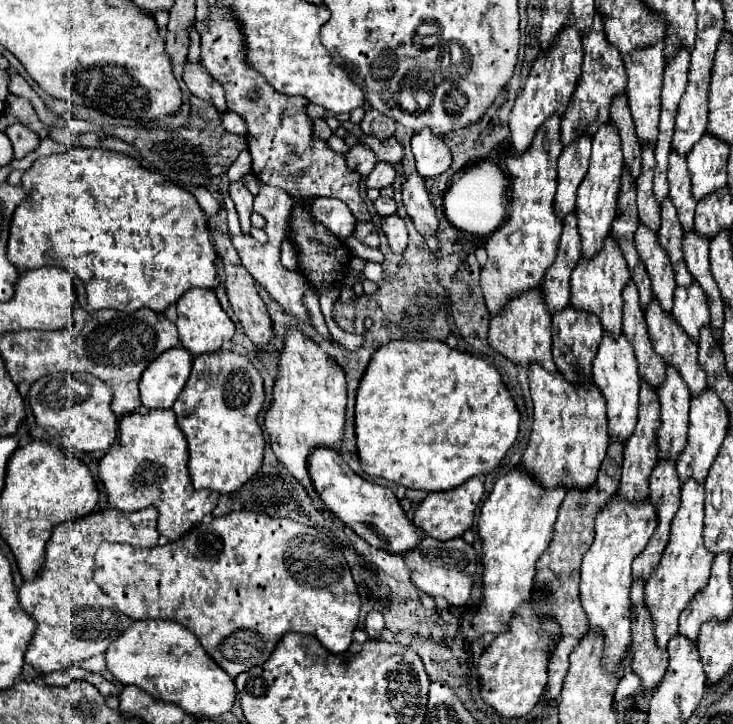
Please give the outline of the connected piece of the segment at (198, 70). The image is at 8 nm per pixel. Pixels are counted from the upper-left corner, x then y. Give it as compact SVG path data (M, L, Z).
M185 62L183 82L185 82L185 86L189 88L191 94L195 94L195 96L199 96L203 100L213 102L219 112L225 112L227 110L223 86L207 72L207 68L203 68L201 62L197 62L197 64Z

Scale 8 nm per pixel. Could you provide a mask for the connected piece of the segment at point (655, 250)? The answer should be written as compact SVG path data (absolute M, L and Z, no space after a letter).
M641 224L635 234L635 246L637 246L639 258L643 260L647 274L651 278L651 290L653 290L655 300L661 304L661 308L665 312L671 312L673 290L675 290L673 266L671 266L669 258L665 256L665 250L659 246L657 234L653 230L647 230Z

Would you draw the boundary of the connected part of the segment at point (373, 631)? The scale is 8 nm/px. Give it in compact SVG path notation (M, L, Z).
M371 610L367 614L367 620L365 620L365 632L369 634L369 638L379 638L383 630L385 630L385 618L383 618L383 614L377 612L377 610Z

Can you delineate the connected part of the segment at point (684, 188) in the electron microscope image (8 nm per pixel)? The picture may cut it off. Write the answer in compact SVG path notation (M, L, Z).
M671 152L669 156L667 178L669 178L669 198L677 208L679 222L683 226L683 232L687 234L693 230L693 212L697 202L693 200L693 194L691 194L687 160L683 160L683 156L677 156L677 152Z

